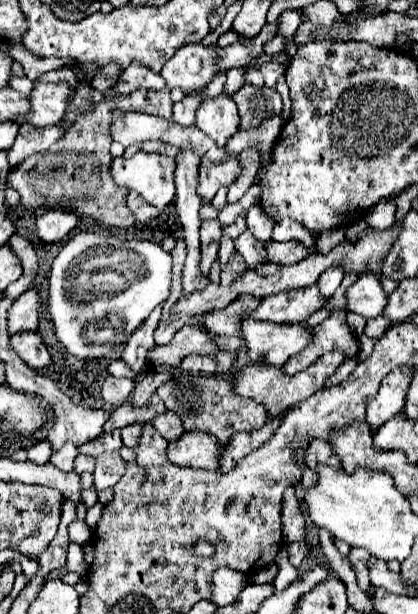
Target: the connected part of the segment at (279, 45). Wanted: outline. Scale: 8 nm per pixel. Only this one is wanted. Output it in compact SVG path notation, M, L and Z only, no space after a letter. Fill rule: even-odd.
M277 36L275 40L271 40L267 46L265 46L265 54L279 54L285 50L287 44L295 44L295 36Z

